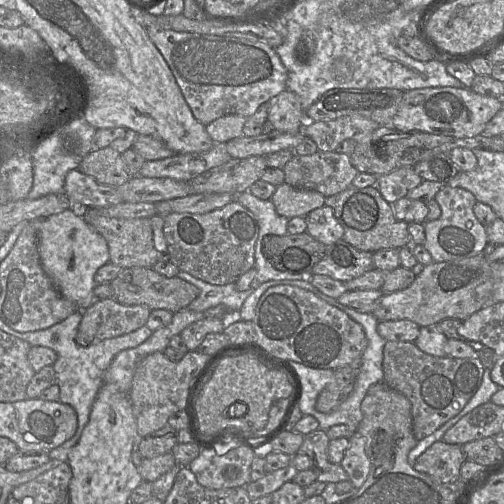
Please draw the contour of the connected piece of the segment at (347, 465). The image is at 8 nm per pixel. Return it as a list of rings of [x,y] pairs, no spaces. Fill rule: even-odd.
[[[357,432],[350,438],[349,447],[340,464],[354,487],[361,488],[370,472],[370,461],[366,453],[366,441]]]

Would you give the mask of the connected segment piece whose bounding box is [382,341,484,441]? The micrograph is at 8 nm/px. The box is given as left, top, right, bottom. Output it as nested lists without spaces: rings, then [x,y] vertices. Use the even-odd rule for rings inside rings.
[[[387,341],[383,349],[383,381],[392,389],[402,393],[411,403],[412,430],[419,441],[456,416],[480,387],[484,367],[478,357],[436,357],[421,351],[413,342]]]

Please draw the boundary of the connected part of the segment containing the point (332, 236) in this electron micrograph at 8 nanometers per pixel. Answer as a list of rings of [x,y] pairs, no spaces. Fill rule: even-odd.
[[[327,205],[314,209],[305,217],[307,230],[312,237],[326,246],[343,239],[344,229]]]

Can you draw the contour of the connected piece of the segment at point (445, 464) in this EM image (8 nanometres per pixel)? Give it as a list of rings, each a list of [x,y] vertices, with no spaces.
[[[439,440],[415,460],[413,468],[437,483],[453,486],[458,482],[461,466],[466,460],[461,445]]]

